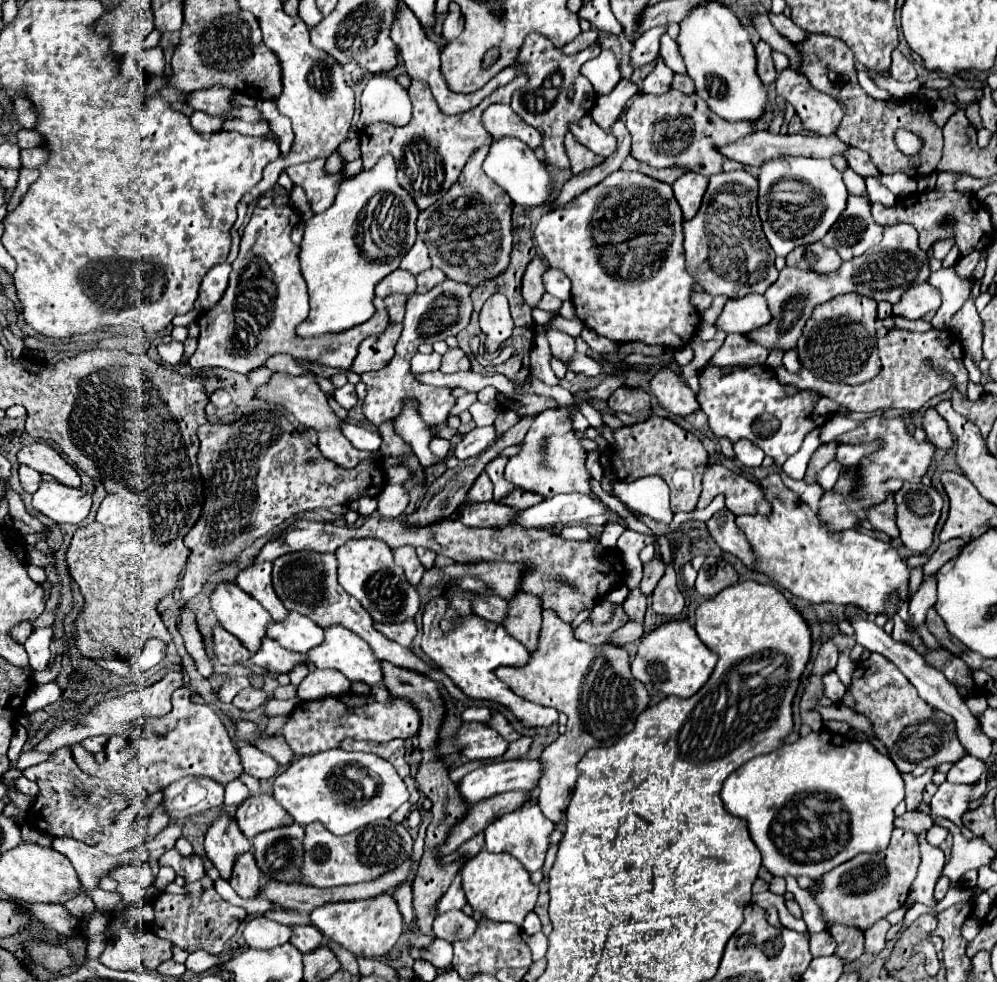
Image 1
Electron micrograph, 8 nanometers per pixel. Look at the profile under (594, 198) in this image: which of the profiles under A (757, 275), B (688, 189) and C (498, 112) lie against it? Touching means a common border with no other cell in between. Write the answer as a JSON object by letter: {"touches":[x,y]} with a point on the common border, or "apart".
{"A":{"touches":[684,254]},"B":{"touches":[677,202]},"C":"apart"}

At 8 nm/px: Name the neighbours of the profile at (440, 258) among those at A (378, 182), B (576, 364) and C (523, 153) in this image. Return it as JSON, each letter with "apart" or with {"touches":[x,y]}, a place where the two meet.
{"A":{"touches":[416,226]},"B":"apart","C":{"touches":[492,179]}}

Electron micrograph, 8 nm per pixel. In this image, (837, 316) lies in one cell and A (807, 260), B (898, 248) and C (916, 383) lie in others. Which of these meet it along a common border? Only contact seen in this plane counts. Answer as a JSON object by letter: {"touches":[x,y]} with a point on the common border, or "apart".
{"A":"apart","B":{"touches":[827,301]},"C":{"touches":[847,383]}}

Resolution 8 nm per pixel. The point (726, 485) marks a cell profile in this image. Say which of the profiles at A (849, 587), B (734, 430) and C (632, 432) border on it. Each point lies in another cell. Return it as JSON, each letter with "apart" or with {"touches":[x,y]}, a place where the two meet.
{"A":{"touches":[766,499]},"B":"apart","C":{"touches":[701,484]}}

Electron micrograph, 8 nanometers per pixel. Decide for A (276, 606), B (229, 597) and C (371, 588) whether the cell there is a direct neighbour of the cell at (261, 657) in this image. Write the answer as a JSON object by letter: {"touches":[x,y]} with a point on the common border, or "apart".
{"A":"apart","B":{"touches":[259,645]},"C":"apart"}

